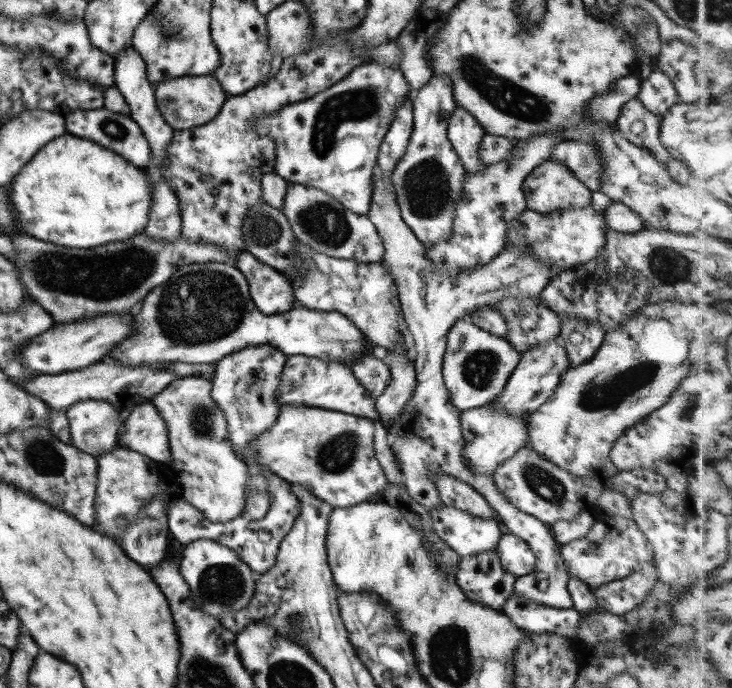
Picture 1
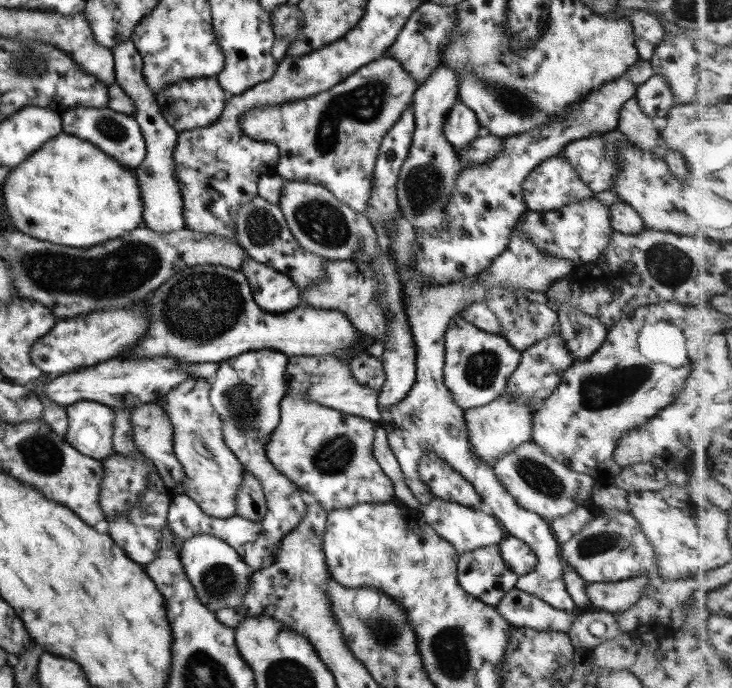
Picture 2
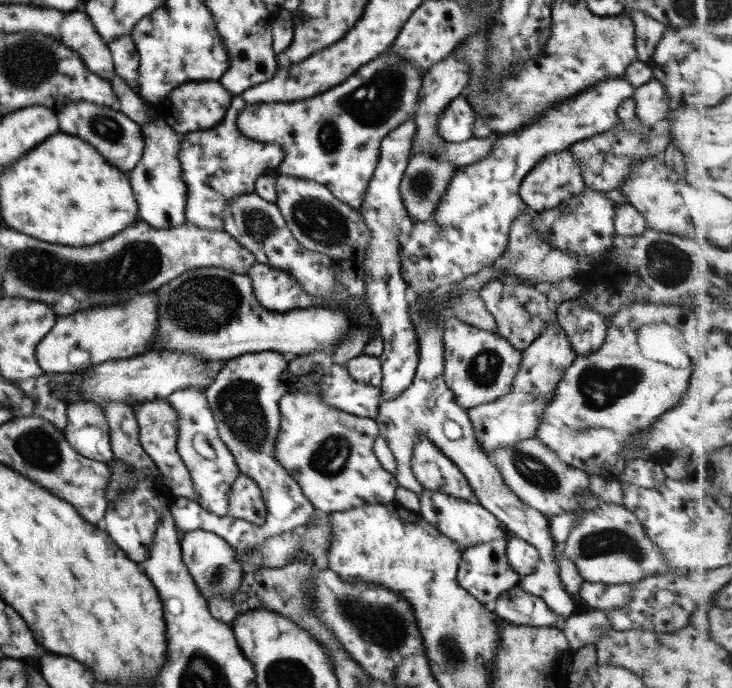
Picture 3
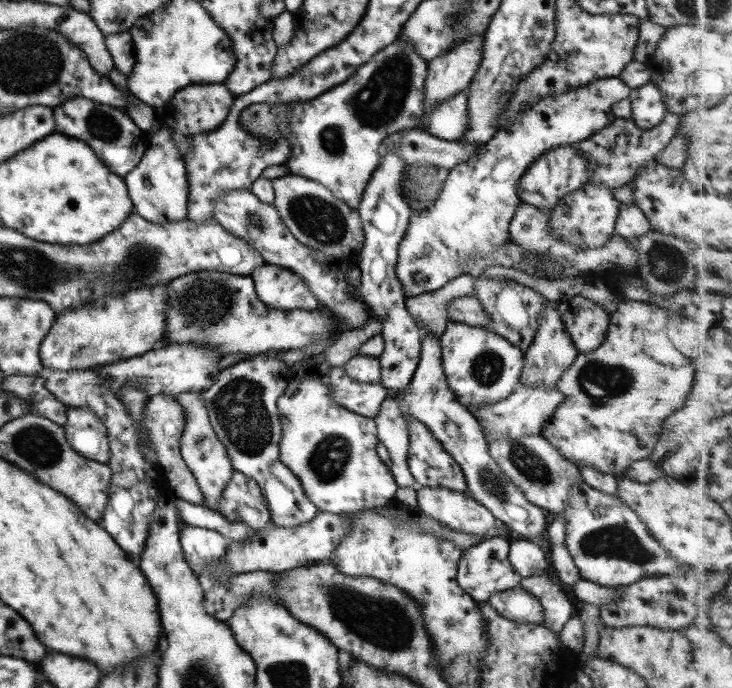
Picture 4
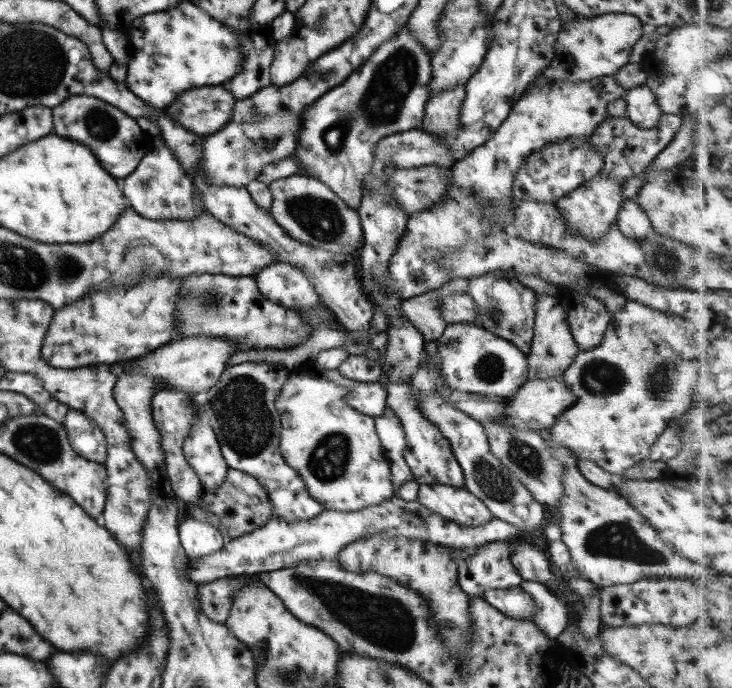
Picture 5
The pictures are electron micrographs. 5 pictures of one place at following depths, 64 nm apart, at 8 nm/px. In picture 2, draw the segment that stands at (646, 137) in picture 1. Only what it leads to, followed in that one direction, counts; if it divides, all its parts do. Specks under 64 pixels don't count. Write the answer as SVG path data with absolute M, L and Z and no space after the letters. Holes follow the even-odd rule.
M631 97L625 101L618 114L616 129L625 135L627 141L637 149L649 152L656 158L663 159L665 147L659 145L658 133L653 126L653 119L647 118L641 108L637 106L637 100Z

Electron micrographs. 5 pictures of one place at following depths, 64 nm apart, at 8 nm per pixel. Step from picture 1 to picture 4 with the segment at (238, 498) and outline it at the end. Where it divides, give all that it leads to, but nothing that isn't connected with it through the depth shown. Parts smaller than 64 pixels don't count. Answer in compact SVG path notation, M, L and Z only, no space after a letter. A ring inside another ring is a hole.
M187 392L175 395L174 398L183 408L183 417L185 417L185 426L183 426L183 432L181 432L181 438L179 438L179 455L197 481L204 506L217 510L217 501L221 497L221 491L225 489L225 485L227 485L227 481L229 481L233 472L227 452L213 432L207 410L205 410L199 394Z

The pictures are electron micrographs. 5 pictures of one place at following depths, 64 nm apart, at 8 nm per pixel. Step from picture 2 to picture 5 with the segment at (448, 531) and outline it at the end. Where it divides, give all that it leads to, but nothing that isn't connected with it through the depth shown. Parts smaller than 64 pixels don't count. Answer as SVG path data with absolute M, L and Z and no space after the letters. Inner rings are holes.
M420 484L416 501L447 521L455 521L465 527L475 527L491 519L489 509L467 492L445 484Z

